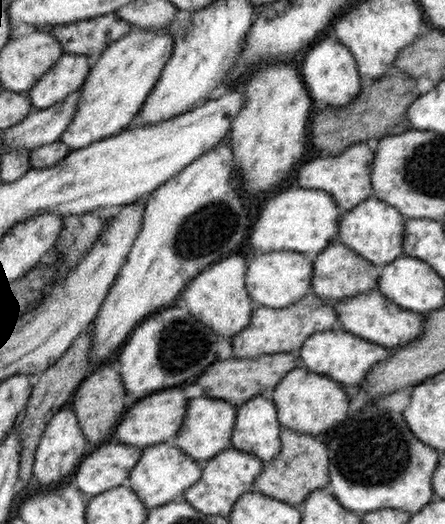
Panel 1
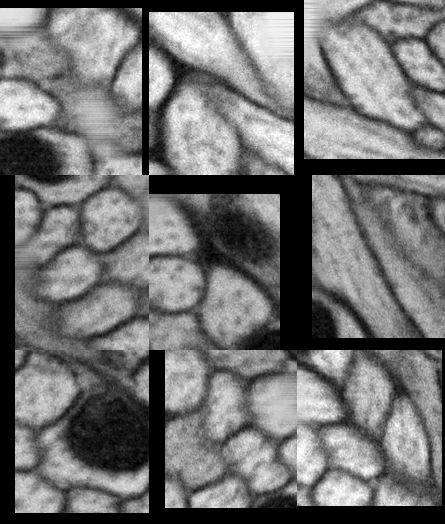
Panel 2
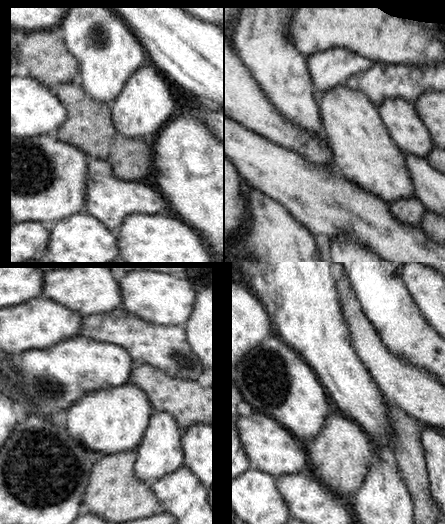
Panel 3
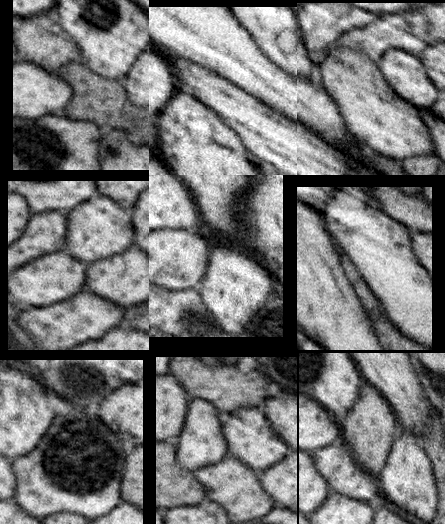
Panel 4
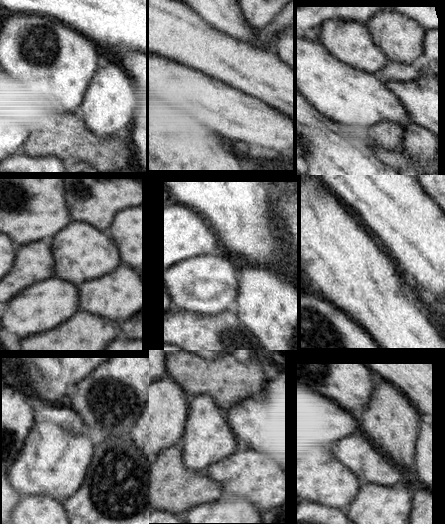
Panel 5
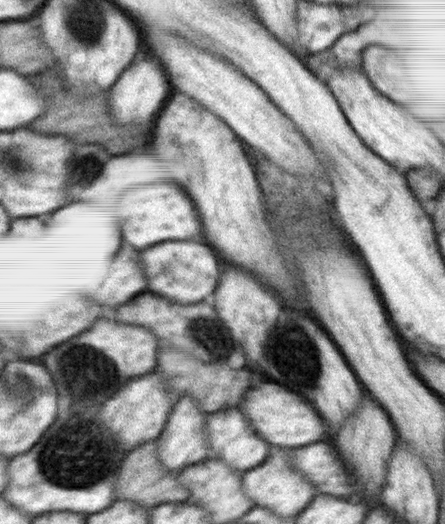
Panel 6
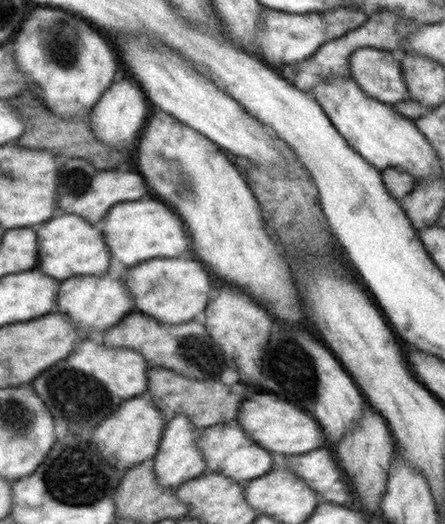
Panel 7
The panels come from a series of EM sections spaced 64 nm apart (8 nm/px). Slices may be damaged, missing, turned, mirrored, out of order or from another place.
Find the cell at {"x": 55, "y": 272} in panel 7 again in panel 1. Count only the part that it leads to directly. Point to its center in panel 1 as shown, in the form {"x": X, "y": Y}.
{"x": 372, "y": 230}

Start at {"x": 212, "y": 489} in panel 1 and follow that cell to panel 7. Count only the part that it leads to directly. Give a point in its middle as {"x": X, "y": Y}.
{"x": 221, "y": 505}

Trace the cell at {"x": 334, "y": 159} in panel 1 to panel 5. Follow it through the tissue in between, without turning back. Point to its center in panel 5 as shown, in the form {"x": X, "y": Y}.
{"x": 97, "y": 201}

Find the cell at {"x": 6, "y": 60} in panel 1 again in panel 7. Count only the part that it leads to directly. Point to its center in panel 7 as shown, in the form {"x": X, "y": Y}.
{"x": 427, "y": 83}

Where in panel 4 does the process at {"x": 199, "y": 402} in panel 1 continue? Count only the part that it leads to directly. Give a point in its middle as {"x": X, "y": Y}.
{"x": 251, "y": 437}

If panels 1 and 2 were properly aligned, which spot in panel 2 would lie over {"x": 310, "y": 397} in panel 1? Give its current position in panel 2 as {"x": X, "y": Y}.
{"x": 176, "y": 368}

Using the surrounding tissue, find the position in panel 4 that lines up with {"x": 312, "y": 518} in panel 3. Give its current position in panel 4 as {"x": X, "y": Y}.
{"x": 352, "y": 488}

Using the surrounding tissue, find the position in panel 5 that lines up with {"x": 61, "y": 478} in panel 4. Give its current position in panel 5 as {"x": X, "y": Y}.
{"x": 110, "y": 505}

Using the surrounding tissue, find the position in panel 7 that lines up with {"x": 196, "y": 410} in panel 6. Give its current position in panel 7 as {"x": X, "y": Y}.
{"x": 193, "y": 425}

